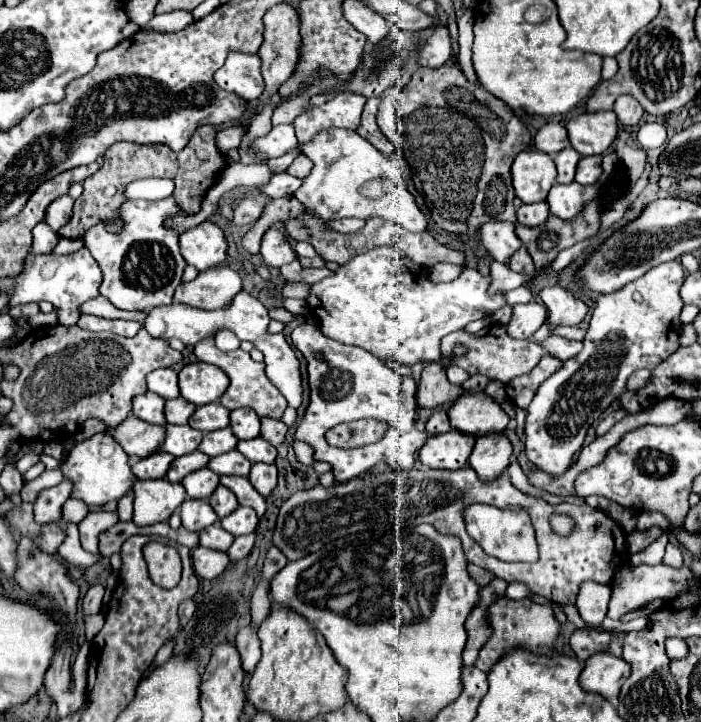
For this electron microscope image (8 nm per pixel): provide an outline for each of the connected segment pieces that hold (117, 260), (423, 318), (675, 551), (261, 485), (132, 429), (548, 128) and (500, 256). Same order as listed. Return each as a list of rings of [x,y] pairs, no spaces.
[[[171,197],[161,201],[125,201],[121,207],[123,229],[119,235],[109,233],[99,225],[83,236],[85,246],[103,271],[101,295],[115,307],[145,311],[147,307],[171,305],[173,291],[181,283],[183,275],[183,257],[179,253],[177,233],[163,227],[165,217],[171,213],[181,213]]]
[[[375,247],[355,255],[349,263],[313,283],[309,289],[309,311],[323,335],[363,347],[379,359],[393,359],[399,365],[441,361],[441,339],[469,321],[483,319],[501,307],[499,299],[487,295],[489,279],[477,269],[465,267],[463,273],[447,283],[433,283],[425,267],[409,261],[397,247]]]
[[[667,545],[663,563],[665,563],[665,565],[671,565],[671,567],[681,567],[681,565],[683,565],[683,557],[681,557],[679,547],[675,547],[675,545]]]
[[[257,463],[251,467],[251,473],[249,473],[249,481],[251,485],[257,489],[259,495],[267,497],[275,485],[277,485],[277,467],[275,465],[263,465],[263,463]]]
[[[129,415],[129,419],[125,419],[117,427],[117,431],[113,431],[113,437],[131,459],[143,459],[161,449],[161,443],[165,439],[165,427],[149,425],[135,415]]]
[[[549,123],[543,129],[537,131],[535,135],[535,147],[543,153],[547,153],[549,157],[555,157],[561,149],[569,147],[569,137],[567,137],[567,129],[563,125],[557,123]]]
[[[489,223],[481,229],[481,243],[493,261],[503,265],[509,263],[511,255],[521,247],[521,241],[515,235],[513,223]]]

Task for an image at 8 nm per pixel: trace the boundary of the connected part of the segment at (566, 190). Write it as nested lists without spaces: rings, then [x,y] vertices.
[[[573,181],[569,185],[553,185],[547,195],[547,203],[549,203],[551,215],[559,219],[573,219],[583,211],[583,207],[589,201],[599,199],[599,195],[601,195],[601,185],[585,187]]]

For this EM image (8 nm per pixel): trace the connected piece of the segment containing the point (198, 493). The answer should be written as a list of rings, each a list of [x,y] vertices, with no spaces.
[[[207,467],[183,479],[183,487],[191,499],[209,499],[209,495],[217,489],[217,485],[219,485],[219,475]]]

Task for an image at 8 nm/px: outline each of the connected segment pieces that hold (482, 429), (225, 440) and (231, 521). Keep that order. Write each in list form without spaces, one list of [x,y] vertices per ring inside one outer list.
[[[465,391],[447,415],[453,429],[473,437],[499,433],[509,423],[507,413],[503,413],[503,409],[489,395],[475,391]]]
[[[229,427],[225,429],[219,429],[219,431],[211,431],[203,437],[199,449],[203,453],[207,453],[209,457],[217,457],[217,455],[223,455],[227,451],[233,451],[237,447],[239,439],[233,435],[233,431]]]
[[[237,507],[229,517],[225,517],[225,519],[221,521],[223,529],[229,531],[231,535],[235,535],[235,537],[253,533],[253,531],[257,529],[257,523],[259,523],[257,513],[255,513],[255,509],[251,509],[251,507]]]

